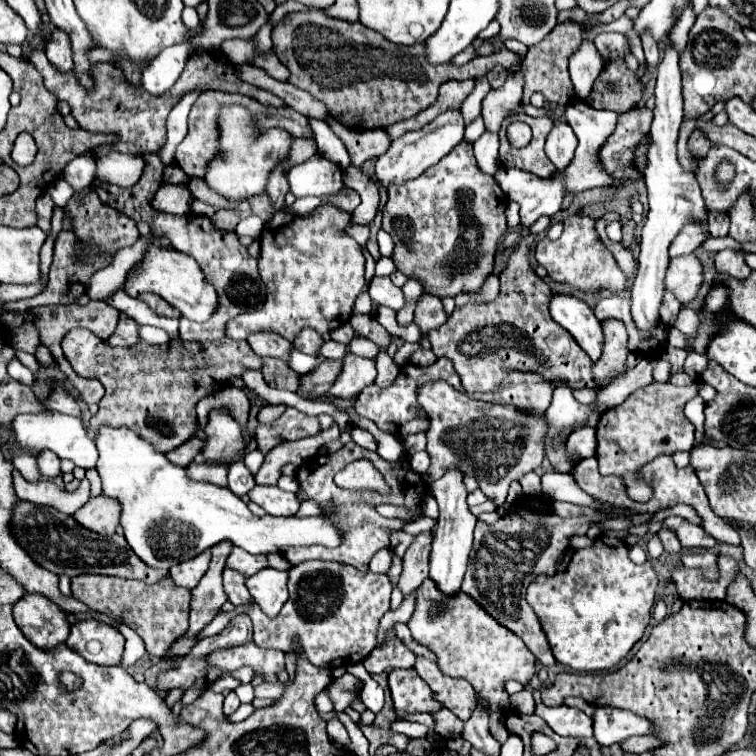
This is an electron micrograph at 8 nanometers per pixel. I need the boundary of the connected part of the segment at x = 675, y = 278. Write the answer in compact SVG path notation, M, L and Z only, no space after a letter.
M694 253L670 259L670 267L666 273L666 289L672 291L682 303L690 303L698 297L702 281L702 263Z

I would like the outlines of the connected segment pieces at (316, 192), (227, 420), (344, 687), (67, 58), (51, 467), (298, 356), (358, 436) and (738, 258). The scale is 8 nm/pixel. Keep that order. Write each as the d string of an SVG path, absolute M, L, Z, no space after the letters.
M310 157L302 165L292 167L286 177L290 183L290 191L296 197L328 197L336 195L336 191L344 187L342 169L324 157Z
M212 411L204 433L208 435L208 441L202 455L208 459L208 465L216 465L226 457L244 453L246 449L240 425L230 417L228 411Z
M350 673L342 675L340 679L334 679L334 683L332 683L332 687L330 687L330 697L332 697L334 709L336 709L338 713L342 713L342 711L350 705L352 699L356 699L356 695L352 693L352 689L354 689L358 683L360 683L360 681L358 681L354 675L350 675Z
M52 31L52 41L46 45L46 57L62 73L68 73L72 69L70 39L64 31Z
M44 451L38 455L38 471L42 477L54 479L60 475L60 459L52 455L52 451Z
M294 351L290 353L290 365L296 373L300 375L306 375L306 373L312 373L322 361L316 357L316 355L302 355L300 351Z
M354 427L354 429L350 431L350 435L352 435L352 441L358 443L360 447L364 447L364 449L368 449L368 451L376 451L376 441L374 441L374 437L372 437L366 429Z
M720 251L716 255L716 269L738 279L744 279L752 273L752 269L744 261L744 255L738 251Z

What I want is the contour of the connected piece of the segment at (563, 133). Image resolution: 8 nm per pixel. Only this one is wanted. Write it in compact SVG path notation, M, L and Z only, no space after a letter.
M554 119L554 127L546 139L546 155L556 165L558 171L564 171L572 161L576 151L576 135L564 119Z

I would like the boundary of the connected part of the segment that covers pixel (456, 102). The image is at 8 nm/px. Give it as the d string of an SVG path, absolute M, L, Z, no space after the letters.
M468 79L468 81L446 81L440 87L438 101L432 107L428 107L426 113L420 115L420 119L432 121L436 115L444 113L446 107L448 109L460 109L462 101L468 97L468 93L472 91L472 87L474 87L474 79Z

